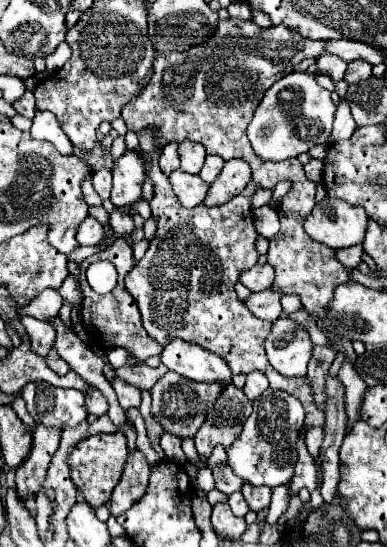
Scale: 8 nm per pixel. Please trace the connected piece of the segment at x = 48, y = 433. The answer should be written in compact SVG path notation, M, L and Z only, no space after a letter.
M35 425L33 447L27 459L17 467L17 491L21 499L25 499L27 495L35 495L41 483L45 481L49 461L59 447L59 437L61 437L61 431Z

